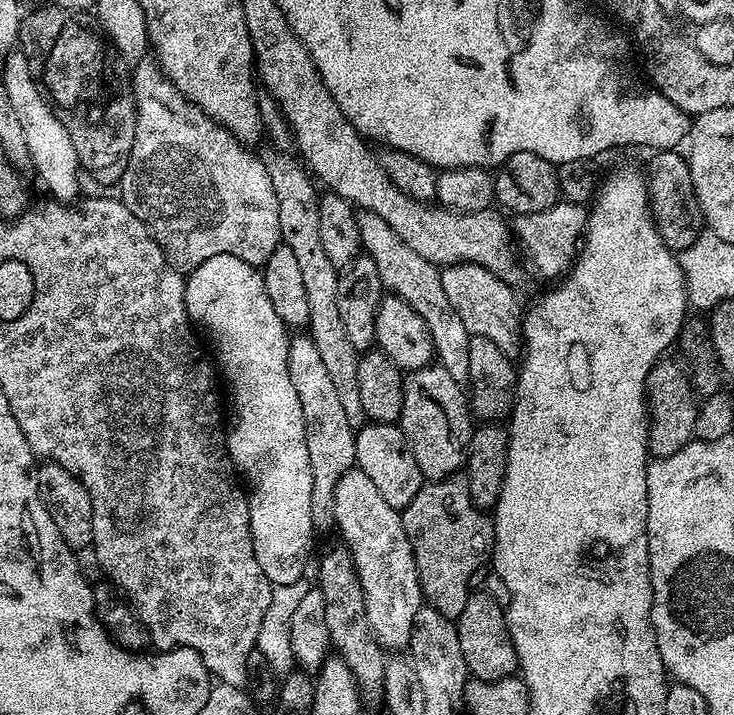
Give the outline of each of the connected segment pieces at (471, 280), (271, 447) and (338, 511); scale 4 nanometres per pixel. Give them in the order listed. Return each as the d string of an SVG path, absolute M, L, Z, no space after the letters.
M450 264L440 268L442 290L454 306L454 314L462 318L469 336L485 336L509 354L519 353L522 348L522 304L516 301L513 285L499 280L490 270L477 264Z
M214 254L214 258L206 258L206 262L187 273L184 301L188 319L212 339L215 363L221 364L219 375L223 383L224 380L228 383L228 392L232 395L233 416L232 420L230 416L226 443L232 466L246 485L254 558L258 558L258 566L262 566L262 574L270 585L296 584L312 552L314 529L310 514L310 454L306 454L302 402L298 402L288 369L289 329L280 321L278 314L274 314L270 294L266 294L263 271L257 265L242 262L242 258L234 258L230 254Z
M357 467L346 471L334 492L335 527L350 553L363 592L364 613L375 640L383 649L405 649L414 618L424 599L413 548L406 538L403 515L383 501L374 482Z

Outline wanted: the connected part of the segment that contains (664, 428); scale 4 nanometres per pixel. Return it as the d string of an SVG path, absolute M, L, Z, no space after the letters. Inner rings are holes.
M661 358L652 365L646 381L646 395L648 397L648 450L653 457L669 456L688 441L693 439L692 431L698 411L698 400L694 395L691 380L685 369L679 368L672 360Z

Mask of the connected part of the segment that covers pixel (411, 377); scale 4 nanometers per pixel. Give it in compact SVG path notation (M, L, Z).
M439 362L430 363L425 368L411 369L404 376L402 414L398 423L406 434L406 442L414 454L414 462L418 462L418 470L422 470L425 481L455 477L459 473L456 471L465 467L474 431L474 417L461 381L450 378L450 370L446 370Z

